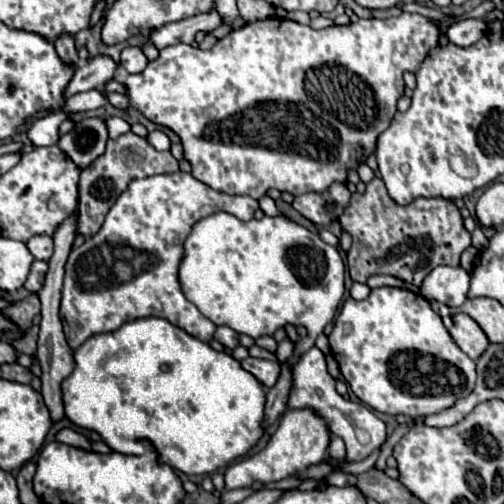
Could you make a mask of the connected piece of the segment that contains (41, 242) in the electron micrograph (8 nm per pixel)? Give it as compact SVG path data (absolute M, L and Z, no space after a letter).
M47 234L33 236L27 240L27 248L37 260L49 260L53 256L53 238Z

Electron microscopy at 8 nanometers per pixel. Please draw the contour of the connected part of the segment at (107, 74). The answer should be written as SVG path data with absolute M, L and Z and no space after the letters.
M95 56L89 58L89 62L85 66L79 66L75 70L73 80L67 86L65 96L73 96L77 92L85 92L85 90L93 90L93 88L103 88L107 82L111 82L117 74L117 64L113 62L111 56Z

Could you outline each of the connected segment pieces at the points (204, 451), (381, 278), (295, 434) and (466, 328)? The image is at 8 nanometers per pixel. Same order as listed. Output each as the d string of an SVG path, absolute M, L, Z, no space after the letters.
M139 318L133 322L123 324L121 328L117 328L115 332L107 332L107 334L97 334L91 336L81 348L75 350L75 370L63 380L61 384L63 388L63 402L65 402L65 414L71 422L75 422L77 426L89 428L99 432L99 436L103 438L103 442L121 454L135 454L133 450L133 442L147 438L155 444L155 450L159 452L159 460L167 462L169 466L173 466L175 470L181 470L185 474L213 474L219 468L229 466L235 458L245 456L265 434L263 428L263 418L265 418L265 388L263 384L249 374L241 362L237 362L231 354L225 352L215 352L209 344L197 340L195 336L187 334L185 330L173 326L171 322L167 322L165 318Z
M375 274L375 276L371 276L371 278L367 280L367 286L369 286L369 288L379 288L379 286L397 286L397 288L401 288L403 282L401 282L399 278L395 278L395 276Z
M311 408L287 410L279 428L275 430L275 434L271 436L271 440L261 452L247 456L239 462L233 462L225 470L225 488L227 490L249 488L255 480L263 484L271 484L287 476L293 476L297 472L305 472L309 466L315 466L325 458L327 448L329 448L329 430L327 430L327 422L321 416L317 416Z
M455 314L453 316L453 326L451 326L449 334L455 340L455 344L471 360L479 360L479 356L489 346L489 340L483 334L483 330L479 330L479 326L475 326L475 322L471 322L471 318L467 318L467 314Z

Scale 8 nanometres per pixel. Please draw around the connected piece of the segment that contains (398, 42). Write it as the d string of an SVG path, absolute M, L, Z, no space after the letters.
M403 12L397 18L387 18L387 20L359 20L357 24L347 24L347 26L329 26L325 30L313 30L311 26L297 24L293 20L285 22L281 18L269 18L269 20L259 20L245 24L239 30L233 30L225 38L217 40L217 44L209 50L193 48L189 44L173 44L165 46L159 50L159 56L147 64L147 68L139 74L129 74L123 80L123 86L133 100L131 104L137 106L151 122L161 124L171 128L177 136L181 136L181 144L185 150L185 158L191 162L193 170L191 174L205 182L207 186L223 192L223 194L241 194L241 196L251 196L259 200L265 196L269 188L277 188L281 192L291 192L293 196L305 194L305 192L319 192L331 186L331 182L347 182L347 170L357 168L357 164L375 152L375 138L379 136L379 130L387 130L391 124L393 114L397 112L397 98L403 96L403 72L415 72L419 68L419 62L427 56L427 50L437 44L439 30L437 26L419 14L407 14Z

